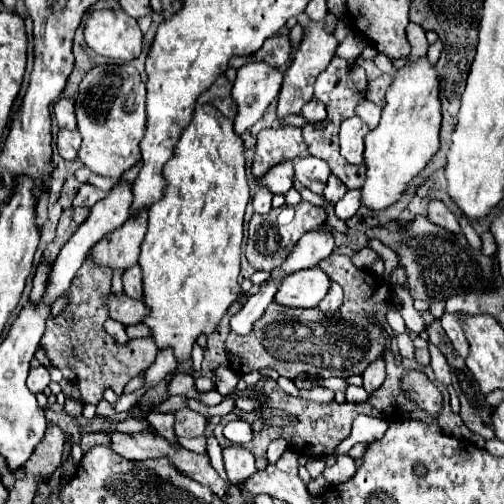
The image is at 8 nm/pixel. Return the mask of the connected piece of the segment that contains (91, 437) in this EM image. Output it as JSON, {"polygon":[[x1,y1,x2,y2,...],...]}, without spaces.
{"polygon":[[80,427,80,447,82,447,82,453,88,453,90,447,96,447,96,445,106,445,110,447,110,439,108,435,96,435,96,433,88,433,86,429]]}

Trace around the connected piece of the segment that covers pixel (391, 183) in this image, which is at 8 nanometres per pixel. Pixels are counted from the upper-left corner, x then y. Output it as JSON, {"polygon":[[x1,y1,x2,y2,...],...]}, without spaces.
{"polygon":[[424,59,408,63,394,73,392,85,386,91,386,107,376,129,364,137,364,163,366,181,362,185,360,203,370,211,382,211,398,203,414,177,428,165,432,155,440,149,440,99,438,99,438,75,434,67]]}

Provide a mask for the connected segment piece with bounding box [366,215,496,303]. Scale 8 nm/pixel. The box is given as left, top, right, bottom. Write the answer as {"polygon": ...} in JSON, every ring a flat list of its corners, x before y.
{"polygon":[[414,215,410,221,404,223,392,221,390,225,374,227,366,231,366,235,380,239,398,255,400,265,406,269,408,275,412,299,436,303,446,301,452,295,484,293,496,285,494,257,472,249,464,235,454,235,448,229,428,221,424,215]]}

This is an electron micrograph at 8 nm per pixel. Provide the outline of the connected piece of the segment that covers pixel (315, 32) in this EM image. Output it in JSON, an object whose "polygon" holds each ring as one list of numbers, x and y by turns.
{"polygon":[[300,13,298,23,304,27,304,35,302,35,300,49,296,51,294,63,284,75,282,93,278,95,278,107,276,107,276,121,278,123,282,123,288,115,300,115,300,109,314,97,314,81,316,81,316,77,330,65,330,61,332,61,332,57,336,53,336,47,338,47,336,37,330,31,324,31,326,29,324,19,322,21,312,21,312,19,308,19,306,13]]}

